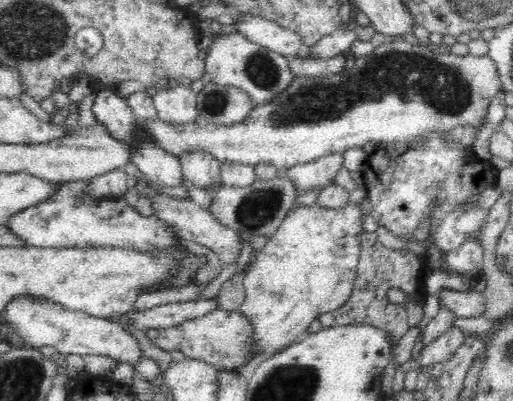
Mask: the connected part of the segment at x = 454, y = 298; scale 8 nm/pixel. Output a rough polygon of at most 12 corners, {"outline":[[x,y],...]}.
{"outline":[[443,289],[439,303],[460,317],[482,316],[482,292]]}

